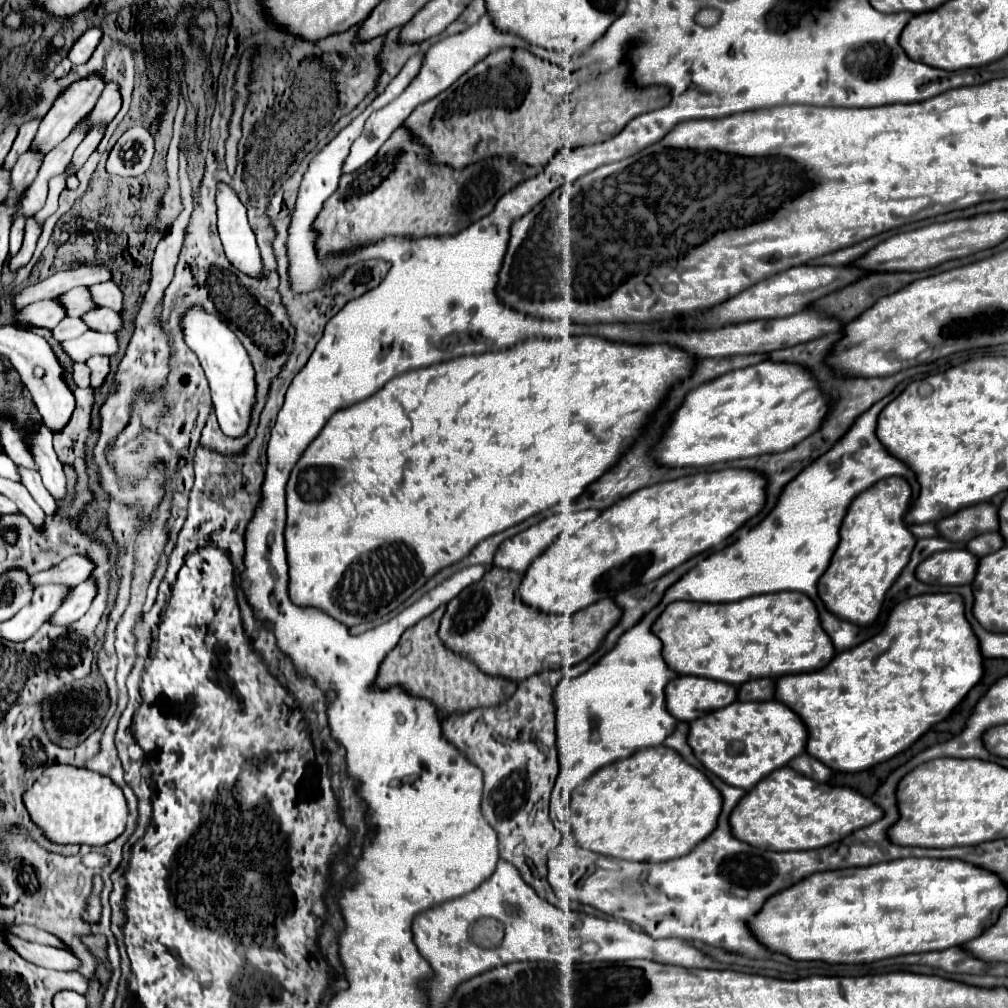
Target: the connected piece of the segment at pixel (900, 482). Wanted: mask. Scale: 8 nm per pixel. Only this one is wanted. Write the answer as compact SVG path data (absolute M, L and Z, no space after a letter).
M892 476L876 482L852 500L840 528L840 544L828 570L818 580L818 596L838 618L856 626L870 626L878 618L886 592L910 562L916 546L916 538L904 522L910 498L912 488L908 480Z

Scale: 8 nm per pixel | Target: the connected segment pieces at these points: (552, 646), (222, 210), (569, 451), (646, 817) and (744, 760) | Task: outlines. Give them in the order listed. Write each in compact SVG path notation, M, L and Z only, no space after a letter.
M492 566L480 582L464 588L448 602L440 624L438 634L442 642L490 676L504 676L520 682L540 672L544 658L552 652L564 654L564 666L574 666L600 648L604 636L622 616L622 608L612 598L594 602L572 616L540 612L518 600L516 590L522 578L524 574Z
M218 183L216 193L216 205L218 209L218 232L220 232L220 240L224 244L224 252L226 252L226 258L230 260L230 264L244 272L248 278L254 278L254 280L264 280L264 264L262 264L262 258L260 258L260 250L258 250L258 244L256 244L256 238L254 238L254 232L252 228L248 226L248 220L246 220L246 208L242 206L240 199L236 192L225 183Z
M568 336L568 338L528 338L528 342L520 342L516 346L510 346L508 350L498 350L498 352L488 352L488 354L476 354L476 356L460 356L460 358L454 358L454 360L448 360L448 362L438 362L438 364L432 364L428 368L416 368L416 370L408 370L404 374L400 374L398 378L392 378L388 380L380 392L376 392L372 398L366 398L364 402L358 402L356 406L350 406L350 408L344 408L344 410L338 410L330 420L328 424L324 426L322 434L308 446L308 450L302 454L302 458L298 460L298 464L294 466L292 474L290 474L290 480L288 480L288 486L286 486L286 506L288 506L288 544L286 544L286 552L288 552L288 566L290 566L290 598L294 604L298 606L316 606L324 612L328 612L332 618L344 622L346 626L356 626L356 624L362 624L362 622L372 622L376 618L382 618L386 616L388 612L392 612L394 608L398 608L412 592L416 592L420 586L424 586L424 582L434 576L438 570L458 562L460 558L464 558L478 542L482 542L484 538L488 536L494 536L496 532L502 532L506 528L512 528L516 526L518 522L542 512L542 510L548 510L552 506L556 506L556 502L572 502L576 500L582 492L584 492L584 486L588 486L588 482L594 482L596 478L600 478L600 474L604 474L604 470L608 470L608 466L616 466L616 462L620 462L620 454L624 454L624 450L628 450L628 446L632 446L634 438L640 438L644 428L648 426L650 422L650 416L662 406L662 402L666 400L670 388L674 388L676 384L684 382L686 378L692 376L694 372L694 362L696 358L692 354L688 354L686 350L680 350L676 346L664 346L664 344L658 344L658 346L624 346L624 342L612 342L612 340L606 340L606 338L600 338L600 336Z
M654 746L654 748L644 748L636 754L632 754L630 758L624 758L624 760L618 760L610 766L604 766L600 768L592 778L588 778L584 784L580 784L574 794L572 794L572 810L576 812L576 816L572 818L572 830L576 834L576 840L582 848L586 850L592 850L596 854L602 854L602 856L610 856L610 858L618 858L618 860L632 860L632 862L664 862L664 860L674 860L674 858L680 858L688 852L692 852L700 842L704 842L704 838L708 838L708 834L712 834L710 830L716 828L716 822L718 822L718 816L720 816L720 792L712 786L712 782L706 778L704 772L696 770L694 766L690 766L676 750L672 748L666 748L666 746Z
M776 700L768 702L734 702L726 708L714 710L690 724L688 744L694 756L730 786L752 790L770 772L786 766L796 756L804 754L808 732L798 714Z

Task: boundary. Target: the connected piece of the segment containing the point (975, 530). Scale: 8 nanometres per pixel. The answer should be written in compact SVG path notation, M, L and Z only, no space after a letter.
M988 502L962 508L956 514L942 518L938 530L942 538L950 542L968 542L976 534L998 530L998 508Z

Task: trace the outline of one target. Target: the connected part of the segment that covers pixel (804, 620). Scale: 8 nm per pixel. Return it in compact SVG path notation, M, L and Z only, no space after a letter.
M774 592L734 604L674 602L658 616L652 632L664 644L664 660L678 674L696 674L738 686L752 678L820 670L836 654L820 626L814 602L802 592Z

